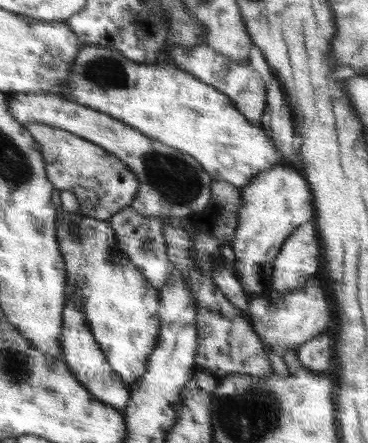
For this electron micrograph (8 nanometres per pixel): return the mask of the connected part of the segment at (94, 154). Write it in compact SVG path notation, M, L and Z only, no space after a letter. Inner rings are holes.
M43 123L23 125L40 148L47 179L54 189L75 194L81 215L99 221L110 221L117 212L131 205L133 197L138 193L139 179L135 178L117 156L62 128Z

